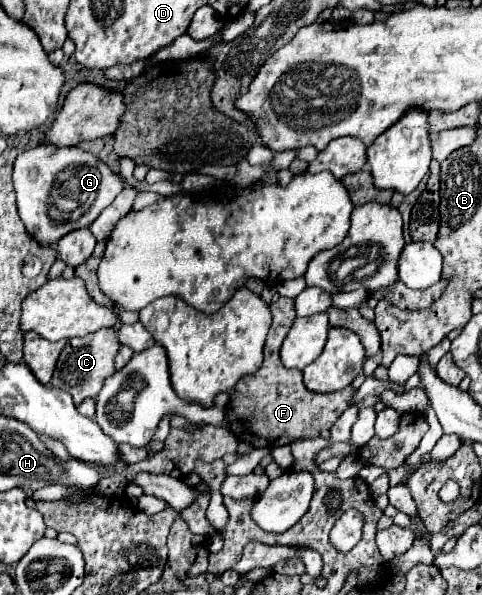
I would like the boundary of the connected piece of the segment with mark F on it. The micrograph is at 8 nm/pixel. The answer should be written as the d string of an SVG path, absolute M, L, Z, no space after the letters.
M278 298L270 304L270 312L274 316L274 322L268 332L268 340L264 346L264 364L260 372L254 372L252 376L244 376L240 384L236 384L236 394L230 400L226 408L226 416L230 422L230 428L234 436L242 442L248 442L254 448L276 448L284 444L292 444L300 438L316 438L322 430L330 430L332 424L338 420L338 416L354 406L352 400L354 388L346 388L344 392L334 394L312 394L302 384L302 372L300 370L286 370L280 362L280 346L286 338L294 318L294 300L292 298Z

